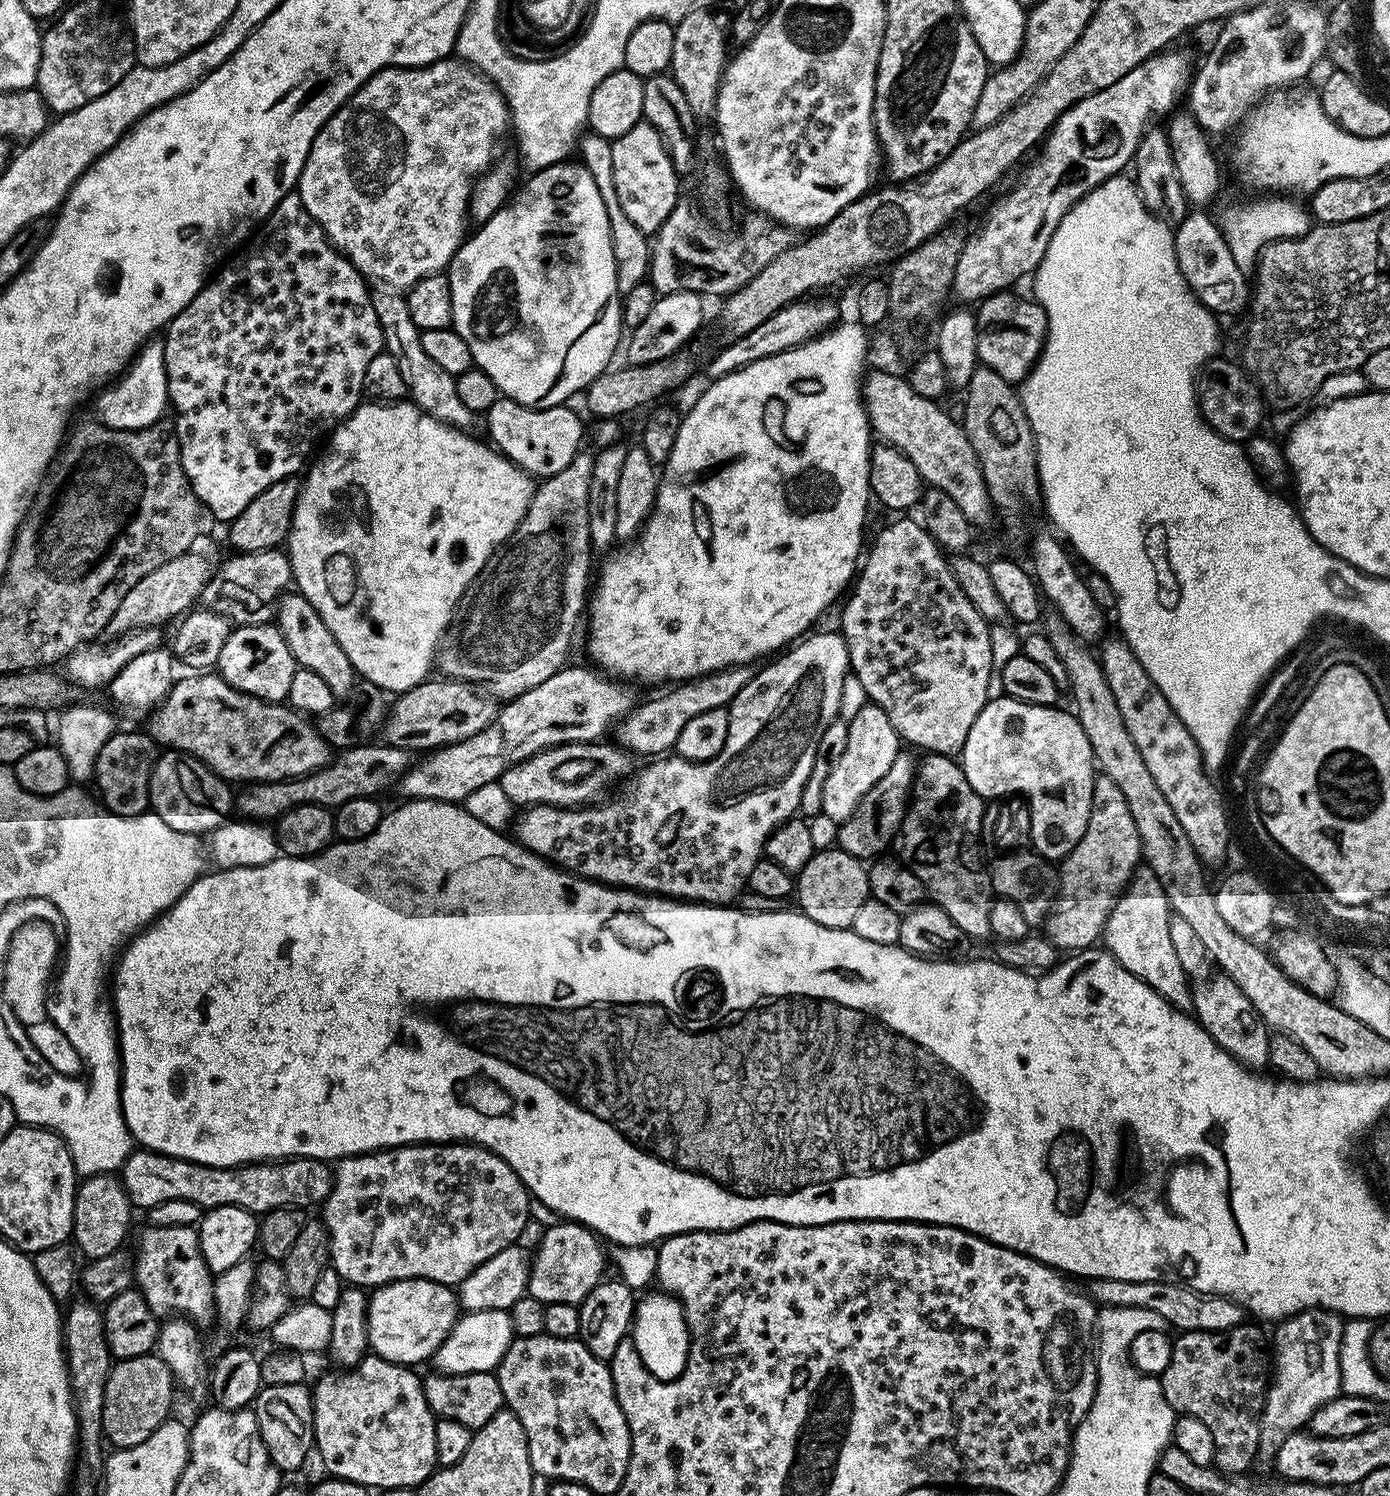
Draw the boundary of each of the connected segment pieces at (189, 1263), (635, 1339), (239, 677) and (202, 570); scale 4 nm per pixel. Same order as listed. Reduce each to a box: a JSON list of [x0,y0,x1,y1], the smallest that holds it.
[[134,1226,216,1326],[630,1290,690,1380],[218,623,297,702],[107,551,214,638]]

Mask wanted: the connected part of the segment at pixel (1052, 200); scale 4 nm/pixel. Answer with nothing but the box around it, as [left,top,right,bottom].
[951,50,1190,305]

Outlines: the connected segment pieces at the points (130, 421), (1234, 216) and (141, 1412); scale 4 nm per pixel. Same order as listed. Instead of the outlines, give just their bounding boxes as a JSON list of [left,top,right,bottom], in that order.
[[95,343,170,430],[1220,196,1312,276],[102,1354,174,1449]]

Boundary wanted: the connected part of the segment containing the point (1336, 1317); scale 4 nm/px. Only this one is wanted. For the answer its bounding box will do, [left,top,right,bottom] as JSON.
[1260,1308,1345,1457]

